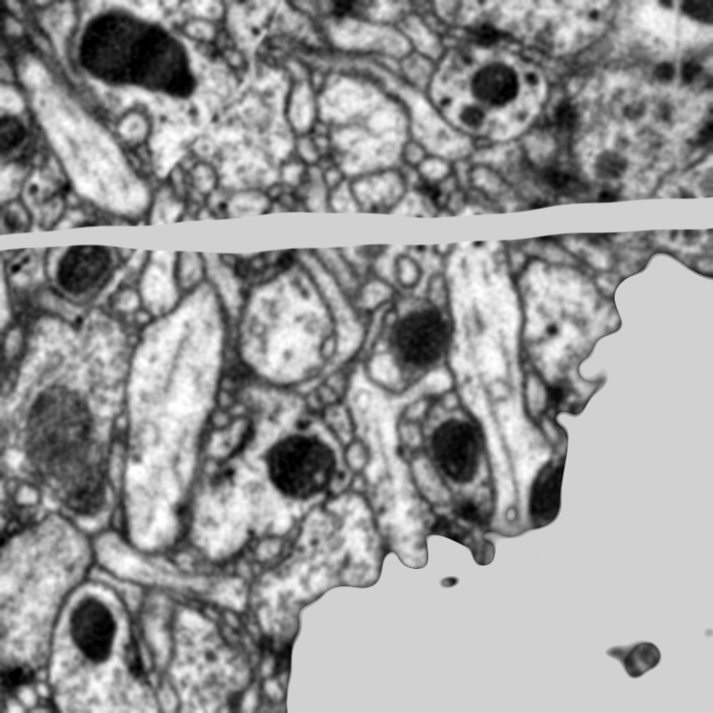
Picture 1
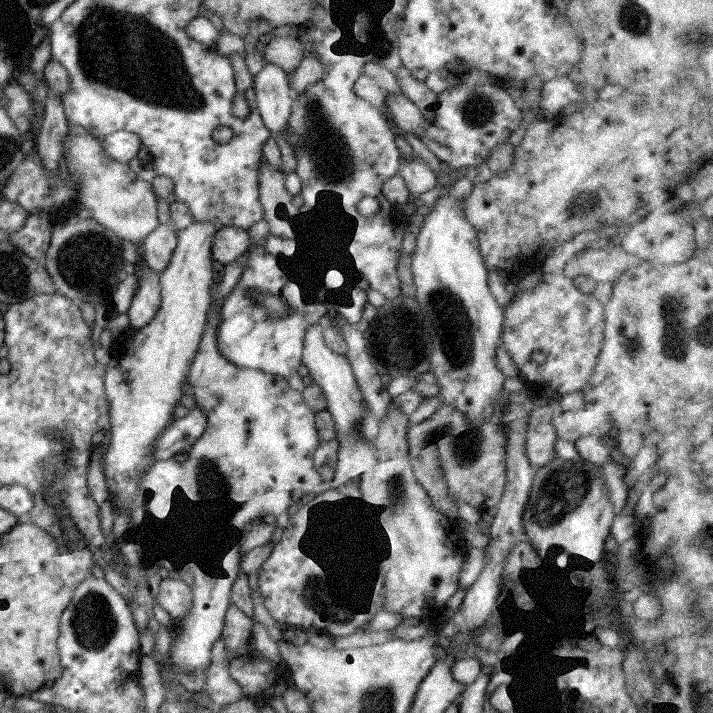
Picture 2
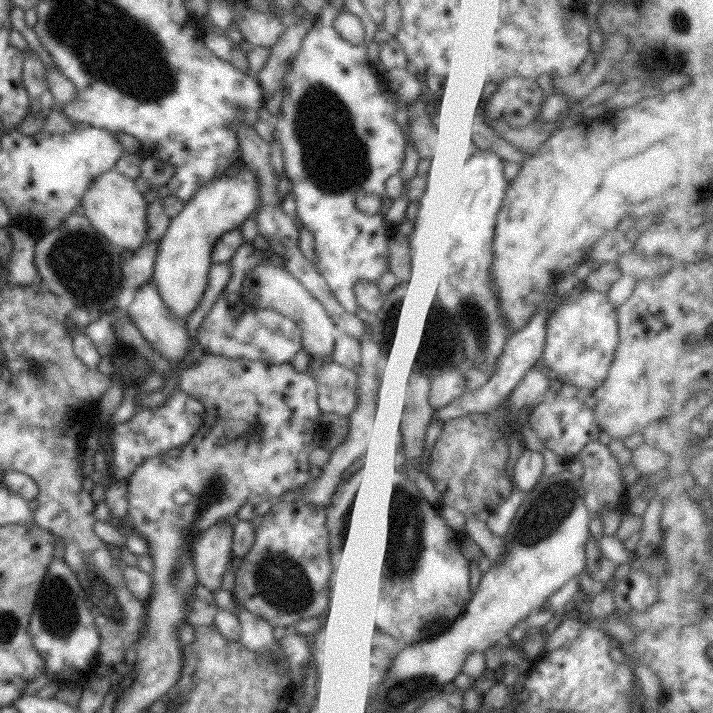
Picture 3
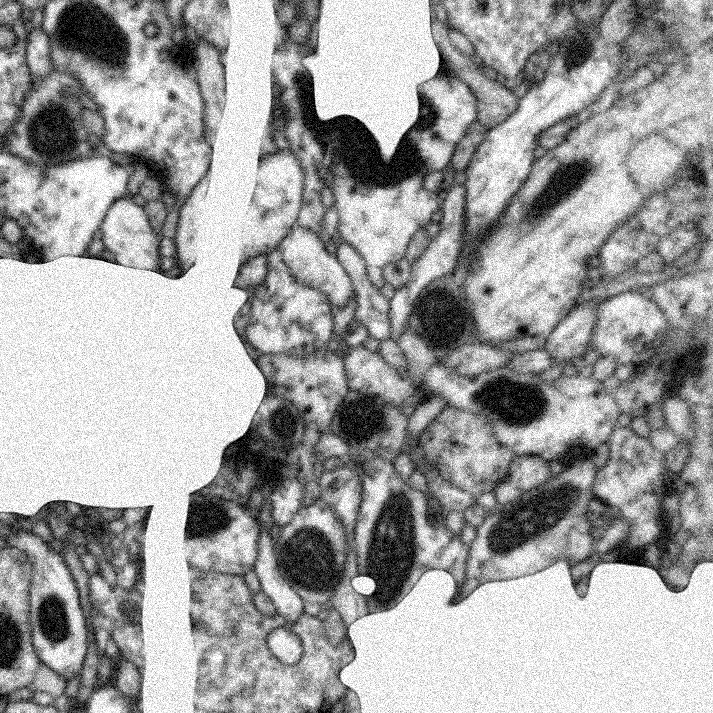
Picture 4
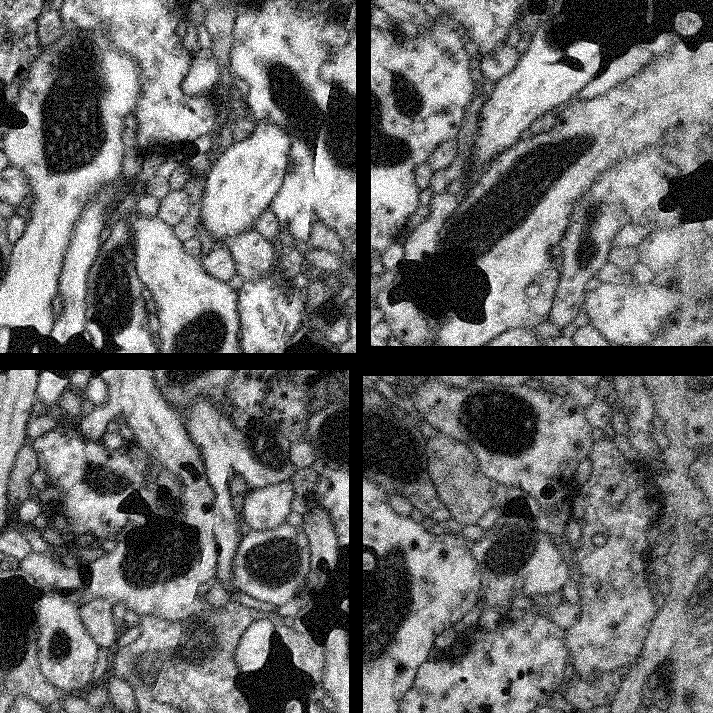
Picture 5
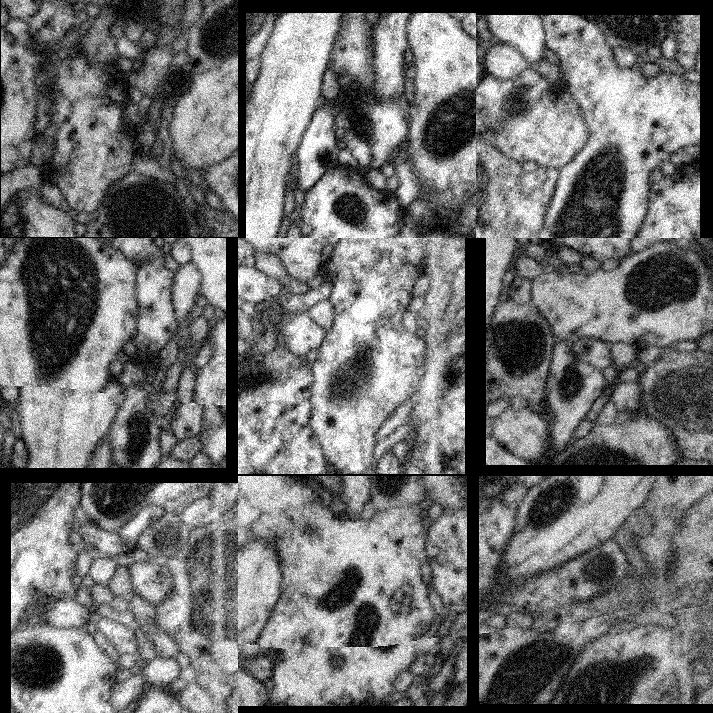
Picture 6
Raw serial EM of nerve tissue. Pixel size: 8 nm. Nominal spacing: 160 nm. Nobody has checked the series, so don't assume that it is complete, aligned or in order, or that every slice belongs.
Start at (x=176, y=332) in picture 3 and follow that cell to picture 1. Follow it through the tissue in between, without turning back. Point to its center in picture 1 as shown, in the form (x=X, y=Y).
(x=158, y=289)

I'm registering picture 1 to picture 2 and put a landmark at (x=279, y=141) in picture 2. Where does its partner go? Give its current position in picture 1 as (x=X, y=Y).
(x=301, y=114)

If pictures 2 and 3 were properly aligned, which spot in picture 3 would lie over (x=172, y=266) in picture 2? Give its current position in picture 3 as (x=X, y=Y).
(x=165, y=259)

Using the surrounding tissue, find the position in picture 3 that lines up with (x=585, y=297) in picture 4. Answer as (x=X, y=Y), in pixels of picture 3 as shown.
(x=552, y=311)

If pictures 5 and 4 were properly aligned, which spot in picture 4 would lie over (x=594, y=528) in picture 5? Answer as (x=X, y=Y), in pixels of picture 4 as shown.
(x=615, y=511)

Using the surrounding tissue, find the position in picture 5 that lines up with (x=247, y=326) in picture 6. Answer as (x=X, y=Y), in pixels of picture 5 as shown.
(x=492, y=569)

